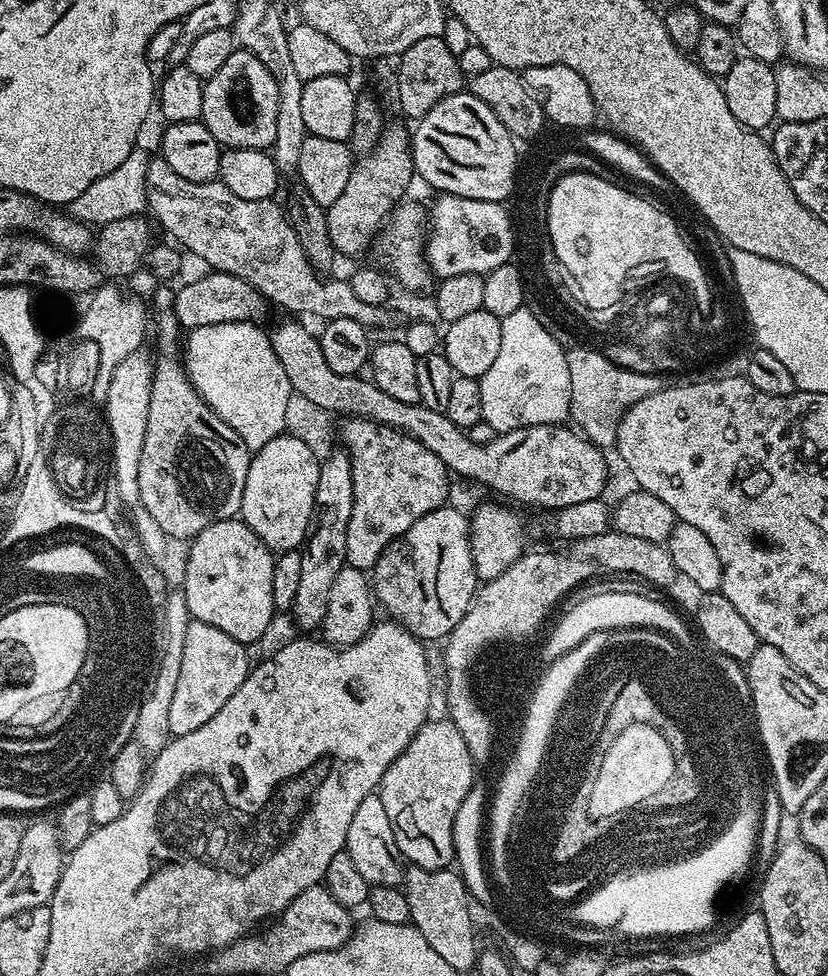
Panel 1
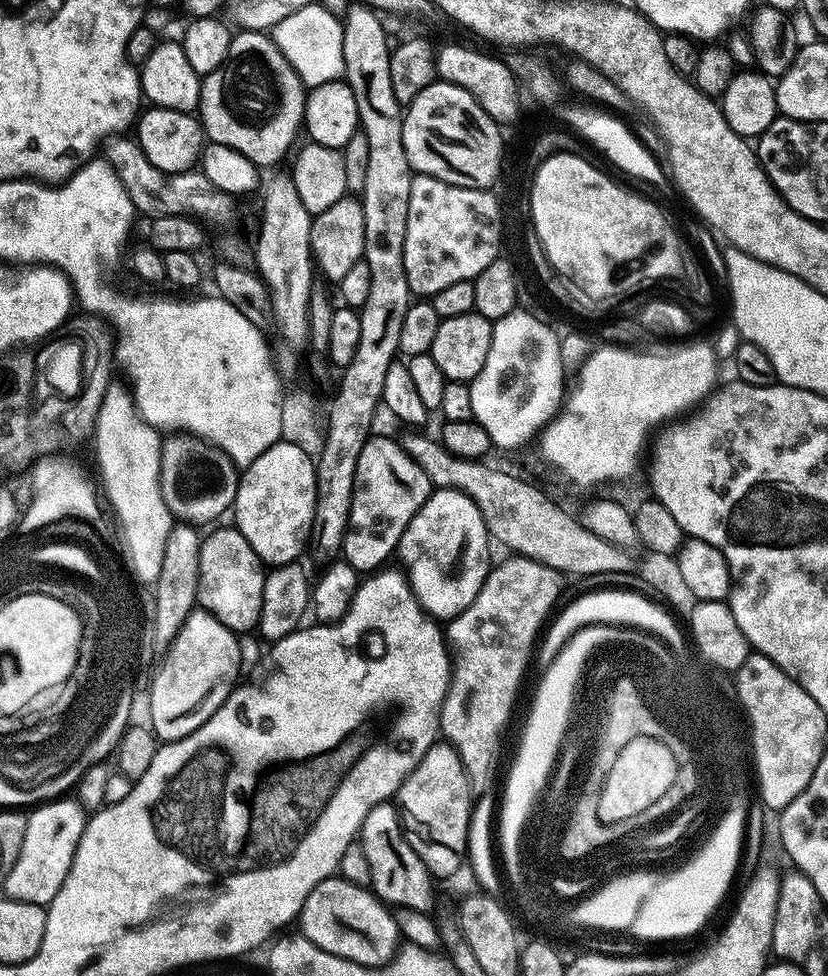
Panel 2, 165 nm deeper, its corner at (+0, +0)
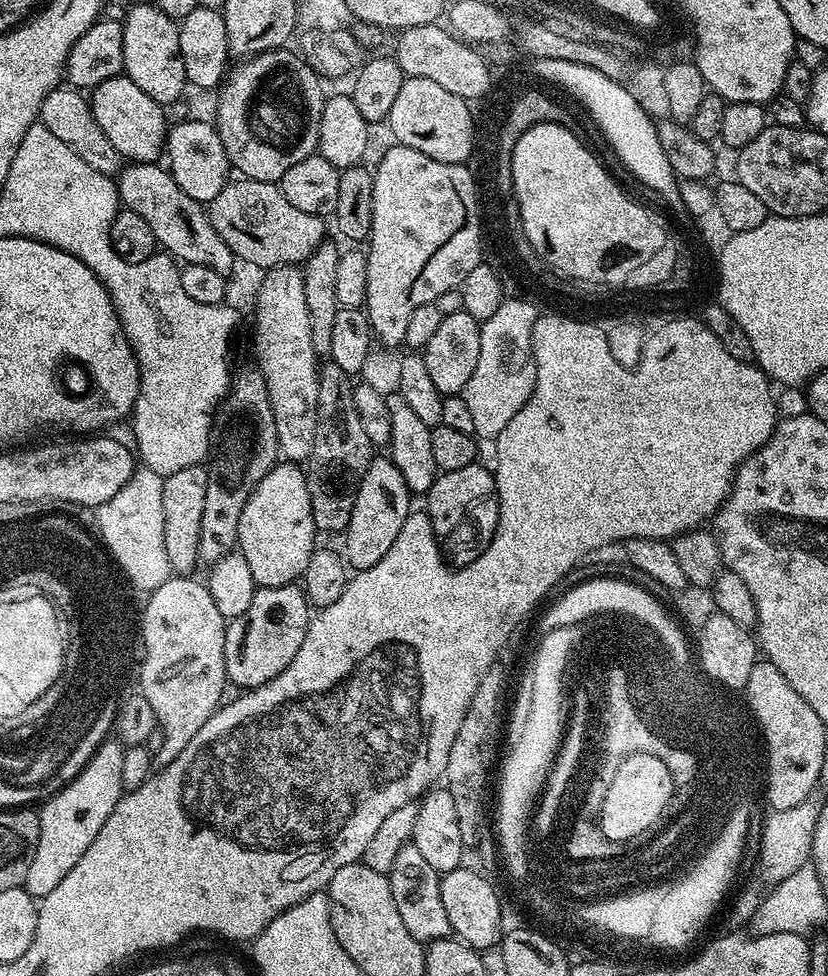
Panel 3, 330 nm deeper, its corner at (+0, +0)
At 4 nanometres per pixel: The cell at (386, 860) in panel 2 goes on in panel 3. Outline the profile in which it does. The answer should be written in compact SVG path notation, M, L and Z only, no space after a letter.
M409 843L398 850L394 858L394 866L386 874L390 882L390 890L394 894L394 906L398 906L398 914L402 914L402 923L406 930L414 934L414 938L421 942L434 940L447 940L453 935L450 926L450 918L446 914L446 906L442 906L442 894L440 893L441 873L426 862L418 846Z

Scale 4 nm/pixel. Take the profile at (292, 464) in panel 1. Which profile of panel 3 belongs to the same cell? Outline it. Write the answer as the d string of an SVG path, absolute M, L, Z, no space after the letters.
M278 462L250 494L242 510L242 518L238 522L238 551L244 555L246 563L250 565L250 574L254 574L254 582L257 586L269 588L299 581L306 570L306 562L310 562L310 554L317 547L316 537L318 531L314 514L311 513L305 469L299 463Z

